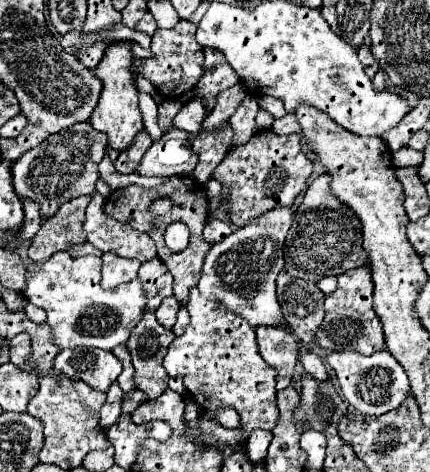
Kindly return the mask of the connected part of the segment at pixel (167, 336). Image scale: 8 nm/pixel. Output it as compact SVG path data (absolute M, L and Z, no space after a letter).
M144 313L142 321L132 329L128 349L136 369L134 381L148 399L160 397L168 389L168 373L162 365L168 345L174 341L174 333L162 327L154 313Z

